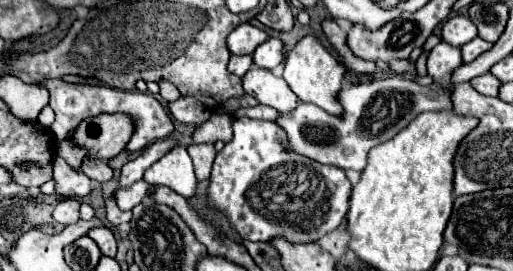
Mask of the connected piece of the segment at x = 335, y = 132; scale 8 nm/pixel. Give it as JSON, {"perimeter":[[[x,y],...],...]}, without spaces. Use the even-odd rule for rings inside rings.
{"perimeter":[[[394,74],[390,78],[376,78],[368,84],[358,84],[344,88],[340,92],[340,102],[344,106],[344,116],[332,116],[320,110],[314,104],[298,102],[298,106],[276,118],[276,124],[286,132],[288,144],[296,154],[306,158],[314,158],[320,164],[332,164],[342,170],[358,170],[362,172],[366,166],[366,156],[370,148],[390,140],[396,132],[404,130],[418,114],[430,110],[446,110],[450,106],[450,94],[440,86],[420,86],[408,80],[402,74]],[[368,112],[368,126],[366,126]]]}

